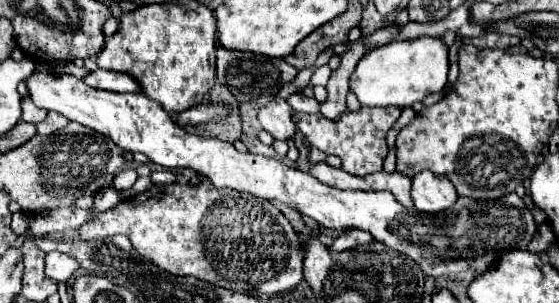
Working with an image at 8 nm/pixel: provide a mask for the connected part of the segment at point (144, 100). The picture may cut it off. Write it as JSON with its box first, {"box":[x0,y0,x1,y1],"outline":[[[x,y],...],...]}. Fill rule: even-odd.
{"box":[26,75,536,277],"outline":[[[30,75],[26,79],[32,101],[48,111],[58,111],[70,121],[86,125],[98,133],[112,137],[112,141],[130,151],[144,153],[150,161],[166,167],[190,167],[208,177],[218,189],[230,187],[252,193],[260,199],[282,201],[292,209],[308,215],[318,225],[328,229],[362,229],[390,249],[396,249],[414,259],[428,277],[456,275],[460,271],[482,273],[494,265],[494,259],[508,249],[526,249],[536,233],[536,223],[516,193],[508,193],[492,201],[474,201],[458,197],[458,201],[440,213],[420,213],[404,209],[388,191],[340,191],[320,183],[306,171],[296,171],[264,155],[236,151],[232,143],[214,137],[202,137],[178,127],[160,103],[146,95],[122,95],[88,87],[82,79],[72,75]]]}

